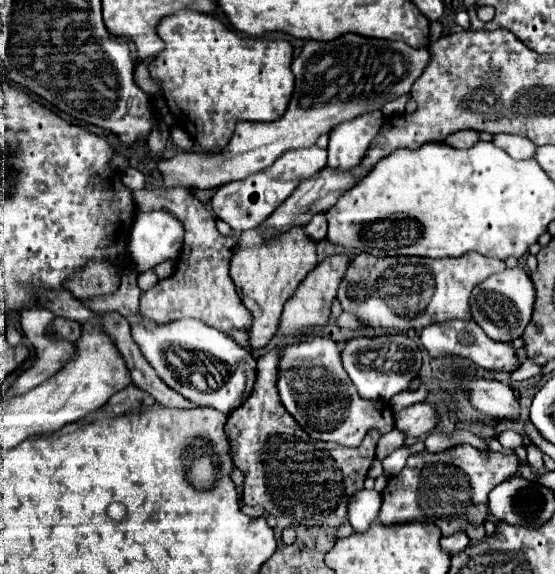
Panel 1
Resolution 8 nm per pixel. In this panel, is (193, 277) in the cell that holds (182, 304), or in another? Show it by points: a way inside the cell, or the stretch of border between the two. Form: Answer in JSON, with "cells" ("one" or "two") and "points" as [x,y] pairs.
{"cells":"one","points":[[190,290]]}

